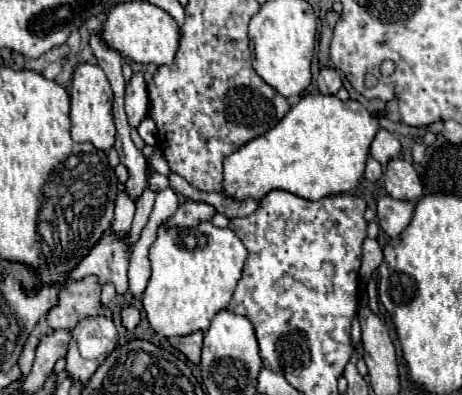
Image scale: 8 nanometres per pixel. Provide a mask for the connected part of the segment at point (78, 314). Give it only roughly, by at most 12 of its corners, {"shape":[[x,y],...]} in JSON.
{"shape":[[97,277],[71,283],[47,315],[51,329],[107,315]]}

